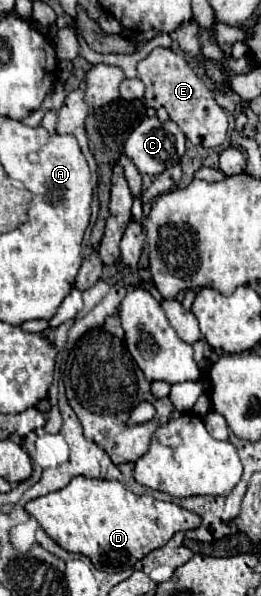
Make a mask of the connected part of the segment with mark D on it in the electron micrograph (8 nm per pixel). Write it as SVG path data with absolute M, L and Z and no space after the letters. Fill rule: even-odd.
M74 476L62 490L30 500L26 512L38 520L42 530L64 550L88 556L98 570L122 572L148 552L164 546L176 532L200 526L200 516L172 502L160 502L152 496L138 496L126 490L118 480L90 480Z

